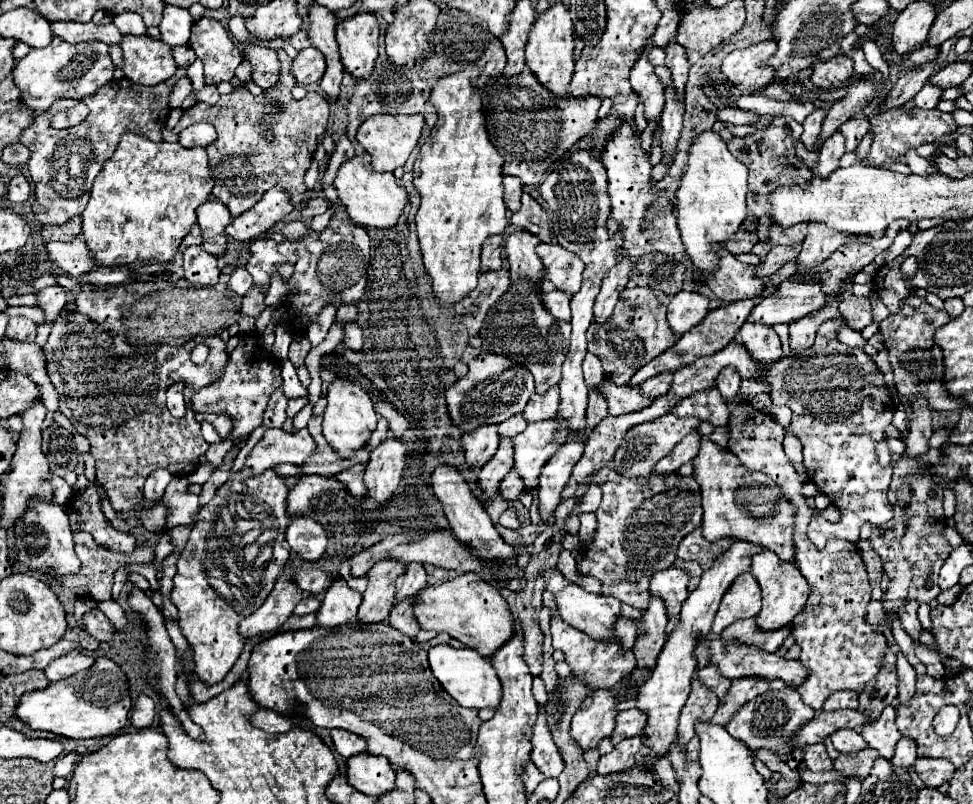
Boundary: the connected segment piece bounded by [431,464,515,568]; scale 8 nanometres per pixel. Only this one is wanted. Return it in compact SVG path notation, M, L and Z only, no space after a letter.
M449 464L435 466L435 470L431 472L431 486L433 486L435 496L443 504L443 512L445 512L449 526L451 526L453 534L457 536L457 540L471 546L477 552L477 556L481 556L485 560L503 560L507 568L515 568L515 548L505 544L505 540L499 536L485 506L477 500L477 496L471 492L469 484L463 480L463 474L455 466L449 466Z

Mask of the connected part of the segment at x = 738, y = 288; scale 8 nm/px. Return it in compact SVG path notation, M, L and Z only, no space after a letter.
M714 247L719 256L719 266L713 274L703 274L701 282L711 288L721 302L735 302L757 296L763 288L763 282L755 278L755 268L741 264L724 247Z

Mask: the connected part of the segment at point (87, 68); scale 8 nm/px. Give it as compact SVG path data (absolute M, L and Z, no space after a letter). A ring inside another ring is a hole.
M53 38L45 48L31 48L31 52L21 58L13 68L13 82L23 92L21 106L33 112L49 110L61 98L83 100L95 94L105 82L113 80L113 62L109 56L109 46L103 42L81 42L69 44L61 38Z

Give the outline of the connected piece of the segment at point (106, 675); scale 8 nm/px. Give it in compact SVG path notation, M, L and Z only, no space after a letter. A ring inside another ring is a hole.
M97 658L87 672L49 684L43 690L23 694L15 716L31 728L49 730L65 738L101 738L121 730L127 724L129 710L131 696L127 674L113 660Z

